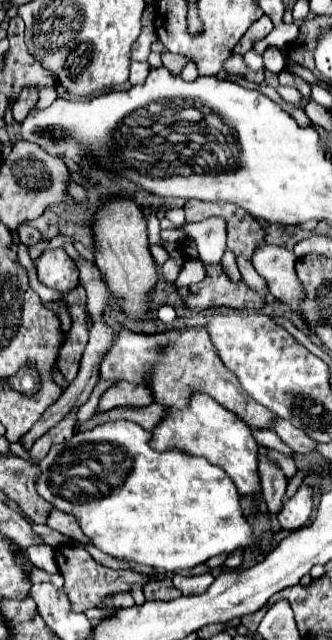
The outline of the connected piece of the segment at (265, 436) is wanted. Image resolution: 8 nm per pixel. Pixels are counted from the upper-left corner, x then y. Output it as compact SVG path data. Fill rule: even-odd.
M253 429L253 437L255 437L255 441L257 441L259 445L265 445L265 447L269 447L269 449L275 449L275 451L287 455L287 457L295 457L295 451L291 451L291 447L287 447L279 437L275 437L273 431Z

